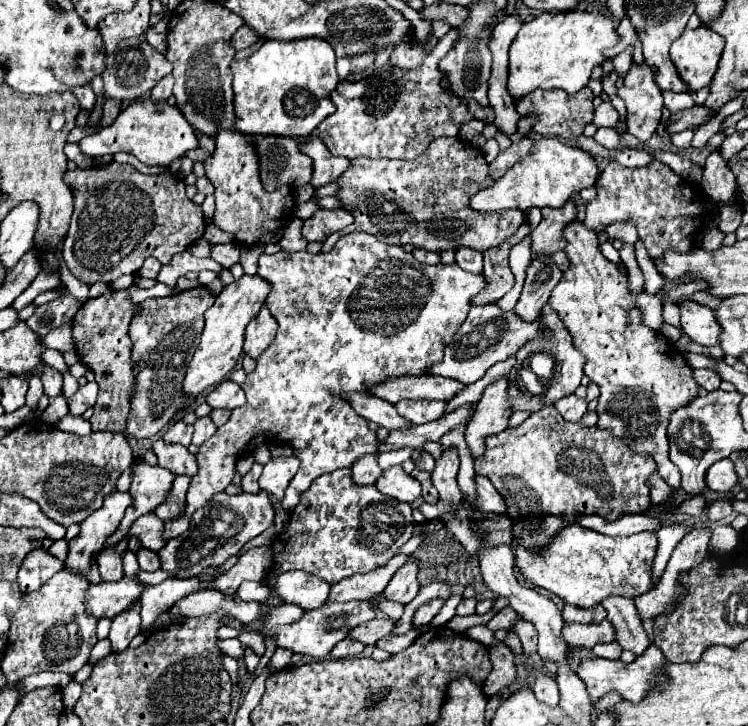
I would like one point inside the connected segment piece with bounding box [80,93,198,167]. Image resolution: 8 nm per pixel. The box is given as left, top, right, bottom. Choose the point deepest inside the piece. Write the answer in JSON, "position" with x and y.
{"position":[156,133]}

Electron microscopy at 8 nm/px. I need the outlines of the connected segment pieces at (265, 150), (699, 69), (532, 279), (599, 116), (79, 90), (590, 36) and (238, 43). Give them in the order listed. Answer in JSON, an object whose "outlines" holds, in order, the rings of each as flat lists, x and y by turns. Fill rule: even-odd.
{"outlines":[[[254,135,260,157,260,179,268,191,282,185,302,187,310,183,310,159,300,155,300,141,290,137]],[[708,27,684,29,684,33,672,43,670,59,688,91,698,91,710,85,722,49,724,39]],[[536,255,532,259,526,271,524,289,514,307,522,321,536,321,540,317,542,305,548,303,548,297,560,279,562,271,554,265,548,255]],[[602,103,594,113,594,125,596,127,614,127,618,123,618,111,612,107,612,103]],[[90,85,74,87,74,89,72,89,72,93,76,95,76,99,78,99,78,103,80,103,80,109,84,109,84,111,88,111,88,113,94,109,96,97,94,97,94,91,92,91,92,87,90,87]],[[600,11,542,13,530,23,524,23,510,45,508,91,514,99,520,99,534,89,564,89,566,93,576,93,586,87,592,69,602,65,602,51,616,43,616,25]],[[242,25,236,33,234,33,234,37,232,37,232,47,236,49,236,51,242,51,242,49,248,49,248,47,252,47,254,43,258,43,258,33,254,31,254,29,250,29,248,25]]]}

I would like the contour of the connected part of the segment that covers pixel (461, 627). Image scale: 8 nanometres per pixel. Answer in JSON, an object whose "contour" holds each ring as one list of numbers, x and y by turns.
{"contour":[[490,610,484,615,469,615,458,616,455,615,447,624,446,627,452,629,455,633,464,633,467,629,477,625,486,625,498,611]]}

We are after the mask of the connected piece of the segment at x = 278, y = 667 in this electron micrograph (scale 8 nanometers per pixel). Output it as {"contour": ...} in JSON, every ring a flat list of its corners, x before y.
{"contour":[[276,649,272,659,270,659,270,673,276,673,276,671,282,671,286,667,286,663,290,661,292,653,288,653,288,649]]}

